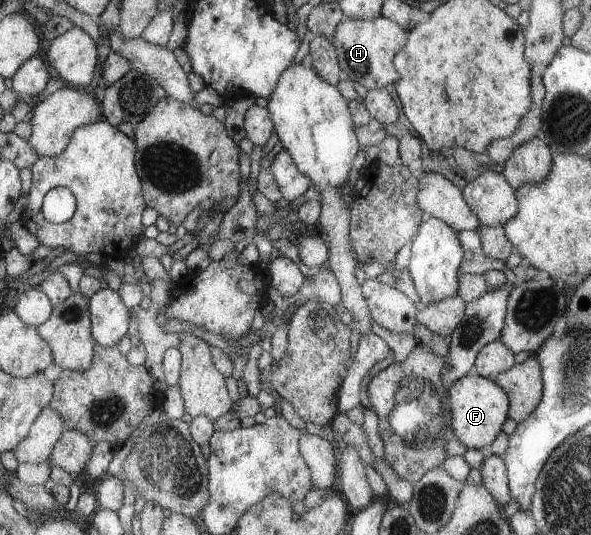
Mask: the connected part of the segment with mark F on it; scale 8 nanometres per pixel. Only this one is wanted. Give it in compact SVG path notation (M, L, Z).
M468 374L460 380L453 382L448 388L450 414L453 415L452 430L466 448L475 448L487 452L489 446L496 440L496 436L502 430L502 424L508 418L508 409L510 408L509 398L492 380Z

